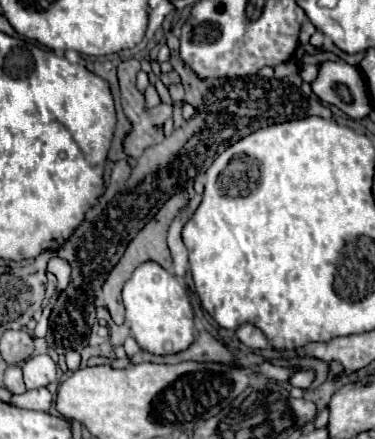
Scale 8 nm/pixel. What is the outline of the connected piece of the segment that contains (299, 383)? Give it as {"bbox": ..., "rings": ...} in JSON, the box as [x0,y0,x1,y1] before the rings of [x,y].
{"bbox":[290,371,316,389],"rings":[[[298,371],[298,373],[290,379],[290,385],[300,387],[300,389],[308,389],[308,387],[312,385],[314,377],[316,377],[316,373],[314,373],[314,371]]]}

